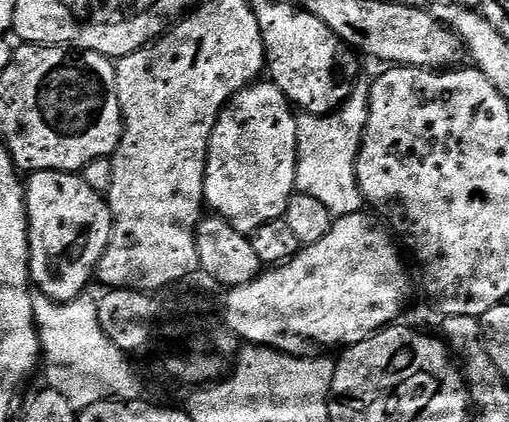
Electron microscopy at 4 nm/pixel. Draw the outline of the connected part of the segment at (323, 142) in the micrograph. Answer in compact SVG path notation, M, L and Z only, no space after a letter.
M359 82L354 93L336 111L328 116L298 116L298 169L297 191L312 194L334 217L347 216L363 211L362 191L356 178L358 151L362 135L366 132L370 109L370 84Z

